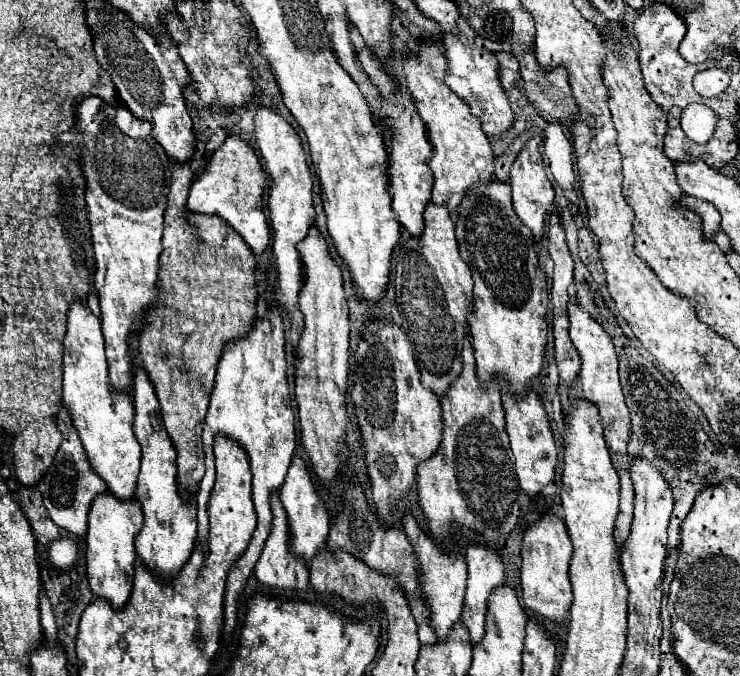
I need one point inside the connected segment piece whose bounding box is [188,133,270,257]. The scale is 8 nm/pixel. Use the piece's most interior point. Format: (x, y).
(231, 187)

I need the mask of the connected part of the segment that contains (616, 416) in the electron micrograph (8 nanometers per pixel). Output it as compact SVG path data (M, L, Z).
M568 303L568 319L570 319L570 339L574 343L574 347L580 353L580 383L584 389L584 399L592 401L602 417L602 425L604 425L604 439L610 451L610 459L612 465L618 471L620 477L620 515L616 519L616 543L622 547L622 543L628 537L630 525L632 525L632 501L634 501L634 489L632 489L632 481L628 475L628 467L630 467L630 457L626 451L628 445L628 437L630 437L630 417L628 417L628 409L624 403L624 395L622 395L622 387L618 381L618 359L614 353L614 343L610 339L610 335L594 321L594 317L580 307L578 303Z

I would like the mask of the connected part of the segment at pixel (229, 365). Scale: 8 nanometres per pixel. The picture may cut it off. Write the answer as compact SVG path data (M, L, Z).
M270 307L262 317L256 317L252 329L244 335L234 339L230 345L224 347L222 357L218 361L214 391L210 397L210 407L204 419L202 431L202 445L204 445L204 463L206 475L200 481L198 489L198 537L202 541L202 549L206 549L206 535L208 535L208 513L206 503L208 495L214 485L214 453L212 441L222 433L226 437L236 439L250 457L252 467L252 499L258 513L258 525L252 533L252 539L242 553L240 561L234 565L234 573L228 577L226 585L226 621L224 621L224 635L230 639L230 633L236 627L236 607L238 597L244 591L244 585L254 571L254 565L264 549L264 543L270 535L272 525L272 511L270 511L270 493L280 489L290 461L294 457L296 447L296 433L294 433L294 413L288 395L288 381L286 381L286 357L284 357L284 319L278 307Z

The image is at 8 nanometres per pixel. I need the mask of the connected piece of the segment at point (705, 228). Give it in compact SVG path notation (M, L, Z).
M684 195L682 203L688 209L692 209L692 211L698 213L698 217L702 221L702 237L706 237L706 239L712 241L714 235L720 231L720 213L718 213L718 209L712 203L708 203L704 199L696 199L692 195Z

